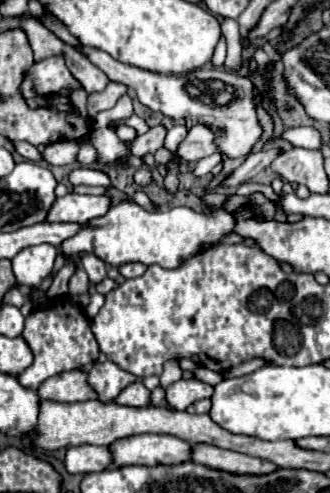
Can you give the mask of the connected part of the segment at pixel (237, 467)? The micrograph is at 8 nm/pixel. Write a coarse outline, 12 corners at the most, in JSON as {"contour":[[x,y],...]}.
{"contour":[[195,444],[191,458],[235,476],[277,470],[269,460]]}

